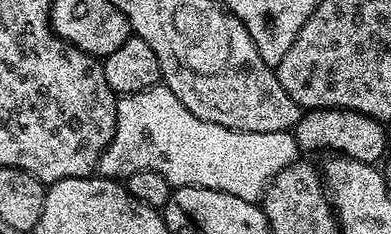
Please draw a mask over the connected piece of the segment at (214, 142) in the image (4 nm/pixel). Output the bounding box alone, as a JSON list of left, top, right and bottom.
[97,86,299,202]

